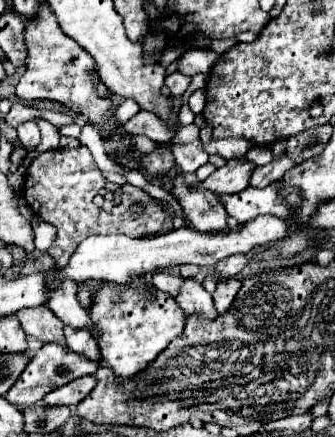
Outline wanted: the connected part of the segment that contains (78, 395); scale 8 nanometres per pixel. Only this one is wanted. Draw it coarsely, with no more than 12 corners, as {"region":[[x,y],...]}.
{"region":[[96,377],[48,393],[48,405],[78,405],[94,389]]}

